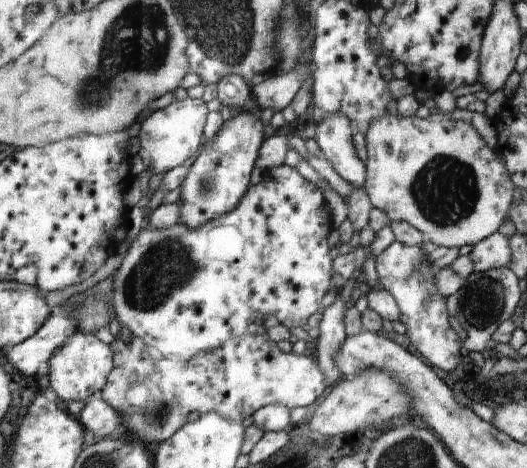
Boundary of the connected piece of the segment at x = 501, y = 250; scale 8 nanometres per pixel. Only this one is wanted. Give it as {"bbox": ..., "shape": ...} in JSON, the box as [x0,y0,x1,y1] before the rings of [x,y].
{"bbox":[468,234,511,272],"shape":[[[492,234],[489,238],[484,238],[468,254],[473,261],[473,268],[477,272],[489,269],[509,267],[511,251],[510,239],[503,234]]]}

